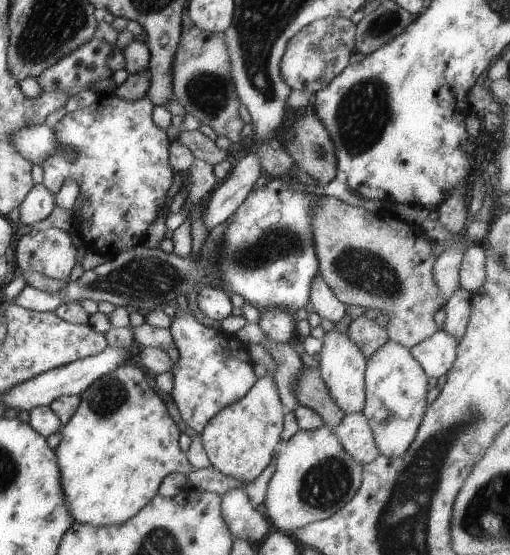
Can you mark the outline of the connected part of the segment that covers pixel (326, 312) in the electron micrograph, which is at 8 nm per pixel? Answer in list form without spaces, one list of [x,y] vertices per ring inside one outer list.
[[[315,272],[313,280],[309,286],[308,294],[309,306],[313,308],[313,312],[317,314],[321,319],[331,322],[331,324],[337,324],[341,317],[344,315],[345,309],[347,306],[341,304],[319,272]]]

